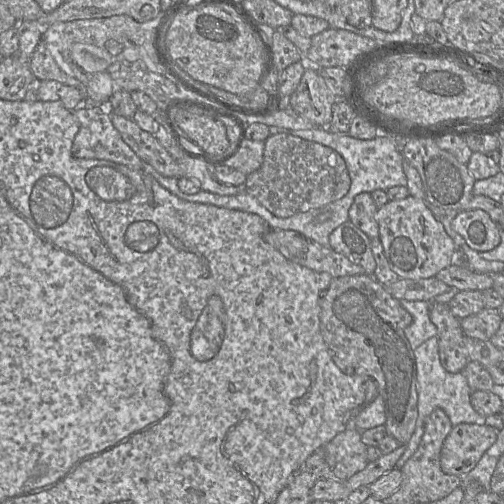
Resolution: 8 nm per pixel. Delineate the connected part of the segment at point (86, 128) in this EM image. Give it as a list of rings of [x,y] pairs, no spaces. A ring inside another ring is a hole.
[[[84,99],[84,103],[73,112],[79,122],[79,131],[72,145],[72,154],[74,157],[108,160],[126,165],[138,171],[144,170],[144,162],[124,142],[120,133],[113,126],[110,119],[110,112],[104,105],[92,104]]]

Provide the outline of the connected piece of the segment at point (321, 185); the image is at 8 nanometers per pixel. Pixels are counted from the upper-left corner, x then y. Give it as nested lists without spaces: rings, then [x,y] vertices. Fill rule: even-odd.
[[[286,133],[269,135],[264,141],[261,167],[247,175],[244,190],[279,218],[288,218],[297,213],[320,208],[344,197],[351,180],[343,157],[330,147]]]

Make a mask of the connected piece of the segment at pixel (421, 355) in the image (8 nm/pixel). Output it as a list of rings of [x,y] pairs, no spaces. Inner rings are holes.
[[[437,336],[429,338],[414,349],[414,356],[417,369],[418,418],[415,431],[396,463],[395,467],[400,469],[417,450],[424,433],[426,419],[435,409],[442,409],[453,426],[460,423],[485,423],[485,419],[476,412],[471,404],[472,390],[463,371],[451,373],[443,367],[439,356]]]

